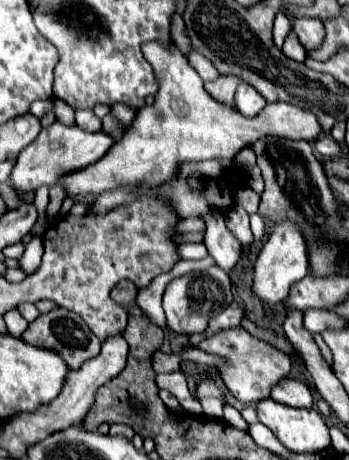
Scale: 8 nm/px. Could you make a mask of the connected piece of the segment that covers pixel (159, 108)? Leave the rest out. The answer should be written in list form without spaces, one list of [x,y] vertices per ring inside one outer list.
[[[155,41],[145,43],[143,55],[155,69],[155,77],[159,81],[159,91],[155,95],[153,105],[145,105],[145,107],[137,109],[135,119],[127,127],[123,139],[119,143],[115,143],[103,159],[99,159],[95,165],[89,165],[81,171],[67,173],[67,175],[59,177],[57,185],[61,185],[65,189],[67,197],[79,197],[79,195],[99,197],[99,195],[103,195],[107,191],[115,191],[115,189],[129,189],[137,195],[145,195],[155,187],[171,183],[179,173],[179,167],[181,167],[179,163],[195,163],[195,161],[205,161],[205,159],[233,159],[243,147],[253,145],[261,137],[281,137],[281,139],[285,137],[285,139],[293,139],[293,141],[301,141],[301,139],[315,141],[323,133],[323,131],[319,131],[319,123],[315,121],[315,115],[307,113],[295,105],[269,103],[261,109],[259,115],[249,119],[249,117],[243,117],[237,109],[215,101],[205,91],[203,79],[195,73],[195,69],[189,65],[187,57],[183,57],[181,51],[173,43],[169,47],[159,45]]]

